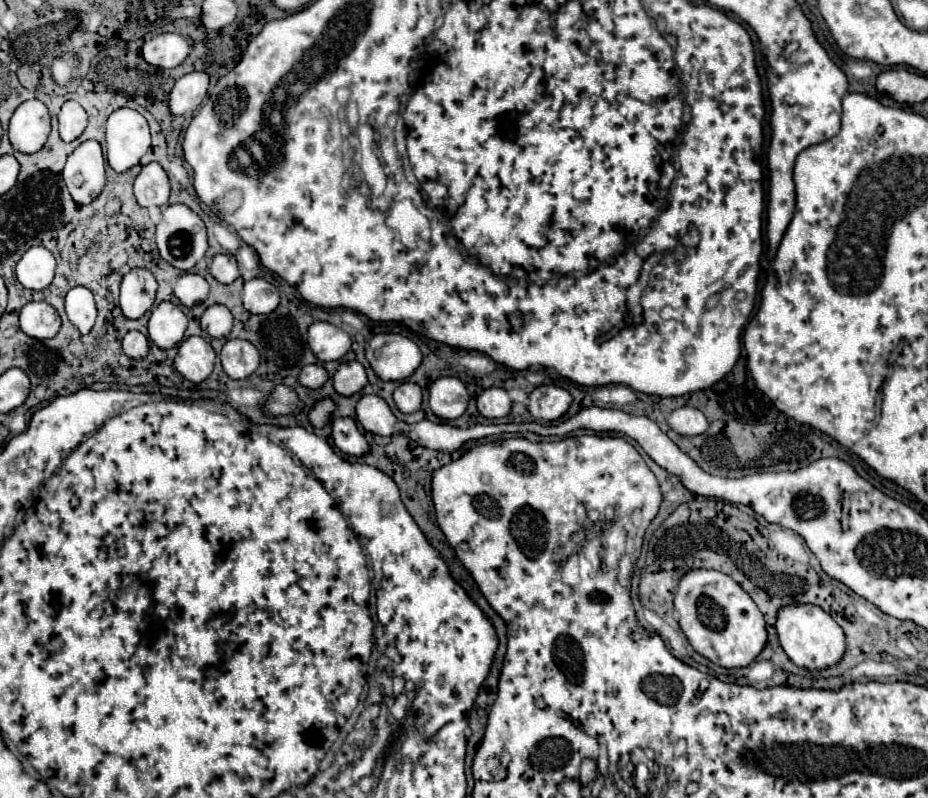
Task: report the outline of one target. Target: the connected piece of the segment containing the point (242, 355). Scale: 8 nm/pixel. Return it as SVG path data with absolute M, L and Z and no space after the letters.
M227 340L221 350L221 364L229 378L243 380L259 368L259 352L247 340Z

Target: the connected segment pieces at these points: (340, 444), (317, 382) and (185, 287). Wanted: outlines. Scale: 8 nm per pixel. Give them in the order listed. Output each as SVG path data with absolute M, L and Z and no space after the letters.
M333 418L331 432L335 446L347 456L365 456L369 452L369 442L355 426L353 418Z
M309 364L301 370L299 374L299 382L305 386L305 388L311 388L311 390L317 390L321 388L325 382L327 382L327 370L319 364Z
M181 274L175 284L175 296L183 306L195 306L207 300L209 284L199 274Z

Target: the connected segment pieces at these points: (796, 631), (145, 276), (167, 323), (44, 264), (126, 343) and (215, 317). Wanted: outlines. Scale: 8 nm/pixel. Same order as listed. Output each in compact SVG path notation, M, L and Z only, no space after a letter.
M789 606L777 616L779 642L793 664L807 670L825 670L841 662L845 654L845 634L841 626L819 606Z
M135 268L129 274L125 274L121 282L121 296L119 306L125 318L141 318L145 312L151 310L155 302L157 292L157 280L155 276L145 268Z
M161 302L149 318L149 338L161 350L175 348L187 330L187 316L173 302Z
M43 246L29 248L23 258L17 262L17 278L19 282L29 290L43 290L47 288L55 278L55 258L53 254Z
M131 330L125 334L123 338L123 352L129 356L129 358L135 358L135 360L141 360L147 356L149 352L149 340L137 332L137 330Z
M221 304L209 306L201 316L201 328L209 338L225 338L233 328L233 316Z

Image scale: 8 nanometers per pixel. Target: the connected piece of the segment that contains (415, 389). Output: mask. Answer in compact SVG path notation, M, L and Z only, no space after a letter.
M403 382L395 394L393 394L395 406L403 412L403 414L411 414L417 412L421 408L421 388L413 382Z

